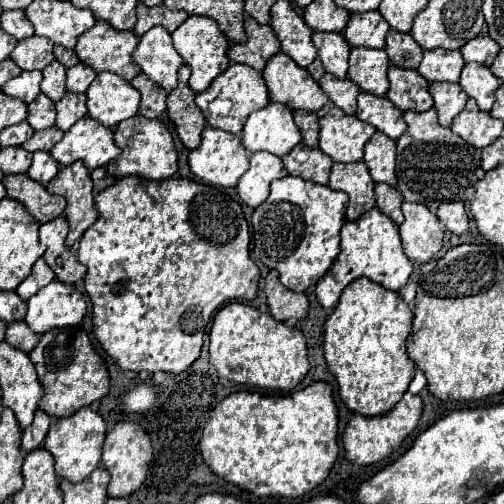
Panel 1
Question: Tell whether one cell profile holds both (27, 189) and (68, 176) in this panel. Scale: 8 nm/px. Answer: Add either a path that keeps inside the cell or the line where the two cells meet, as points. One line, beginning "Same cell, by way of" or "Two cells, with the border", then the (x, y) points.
Two cells, with the border (46, 185), (46, 189), (51, 194), (59, 195), (60, 197), (65, 198), (66, 208), (64, 211), (64, 216)

